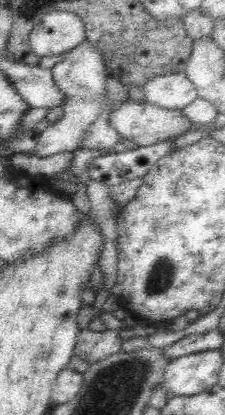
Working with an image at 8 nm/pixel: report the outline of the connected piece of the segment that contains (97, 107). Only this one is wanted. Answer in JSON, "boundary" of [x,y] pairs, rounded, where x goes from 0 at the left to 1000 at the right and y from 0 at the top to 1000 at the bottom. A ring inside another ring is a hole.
{"boundary":[[[378,92],[329,116],[271,130],[271,147],[231,161],[236,198],[262,222],[280,222],[289,246],[267,253],[280,272],[262,292],[222,296],[218,306],[182,320],[173,345],[142,366],[147,376],[222,378],[271,366],[316,366],[369,347],[378,318],[404,306],[453,272],[480,265],[476,193],[489,176],[476,171],[467,135],[449,116]]]}

